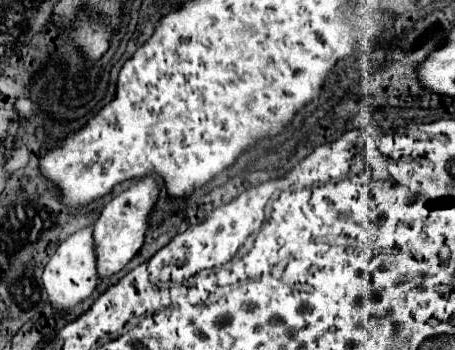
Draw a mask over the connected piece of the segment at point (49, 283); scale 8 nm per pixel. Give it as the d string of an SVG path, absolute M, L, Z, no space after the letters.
M93 226L77 230L75 234L71 234L67 240L59 244L57 252L45 266L43 284L49 294L49 302L57 310L73 308L75 304L91 296L91 292L97 286L97 252L95 252L95 240L93 240Z

